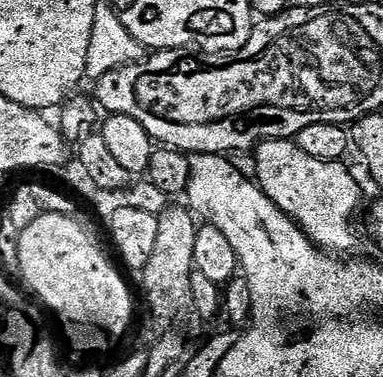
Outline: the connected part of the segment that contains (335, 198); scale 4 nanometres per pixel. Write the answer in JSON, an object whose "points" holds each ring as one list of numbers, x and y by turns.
{"points":[[294,139,265,140,254,149,257,183,267,197,302,228,312,244,328,254,351,254,359,244,351,219,363,200,363,192,346,163,318,160,299,148]]}

